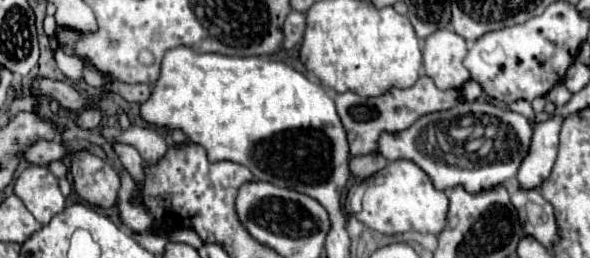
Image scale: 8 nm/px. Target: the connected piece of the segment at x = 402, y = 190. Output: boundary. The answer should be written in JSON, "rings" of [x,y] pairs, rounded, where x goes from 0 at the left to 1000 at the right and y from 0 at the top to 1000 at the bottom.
{"rings":[[[666,620],[615,713],[622,729],[612,775],[612,814],[602,837],[629,891],[649,907],[683,907],[697,891],[744,907],[758,868],[758,752],[741,736],[731,690],[697,620]]]}

